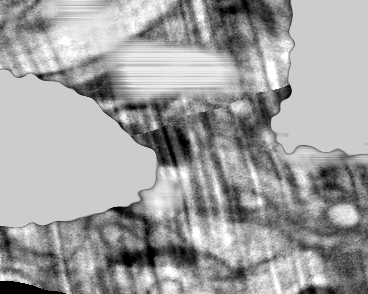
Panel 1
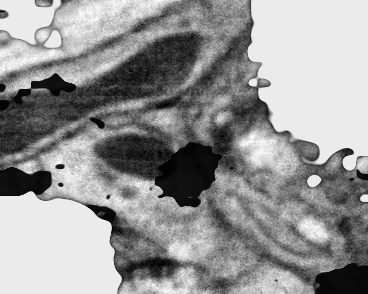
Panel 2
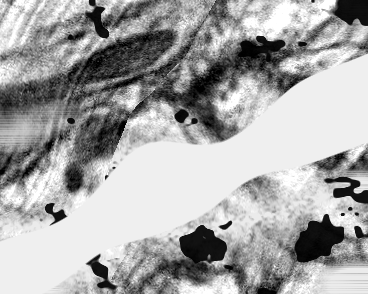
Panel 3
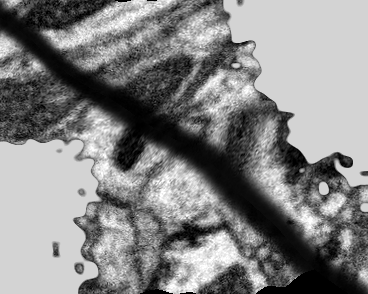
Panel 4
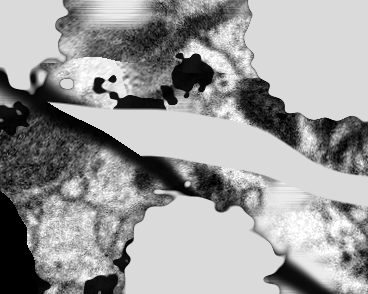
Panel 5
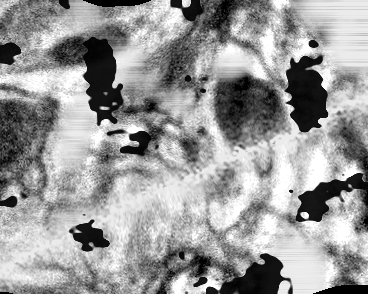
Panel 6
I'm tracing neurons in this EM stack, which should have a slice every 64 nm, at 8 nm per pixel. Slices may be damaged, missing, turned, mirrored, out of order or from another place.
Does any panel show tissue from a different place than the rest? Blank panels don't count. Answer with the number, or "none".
none

